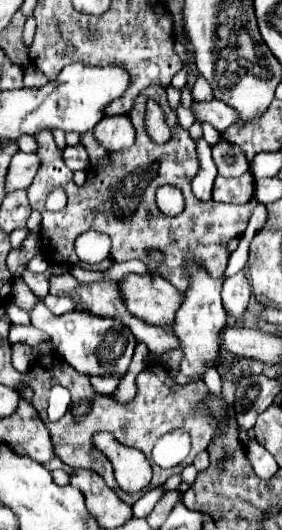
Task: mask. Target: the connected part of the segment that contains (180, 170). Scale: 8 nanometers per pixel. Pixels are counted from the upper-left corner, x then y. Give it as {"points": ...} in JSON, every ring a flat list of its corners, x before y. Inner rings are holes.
{"points":[[149,86,139,92,139,96,133,102,133,108,129,112,129,118,135,126,137,140,131,148,119,150,119,152,107,152,103,162,93,164,87,174,85,186,77,186,73,182,73,172,63,162,63,150,57,148,53,142,51,130,47,134,37,134,39,142,39,158,43,160,39,174,35,176,35,182,29,186,29,202,33,210,39,210,43,216,43,228,41,236,51,254,53,260,77,264,85,270,107,270,113,262,123,260,147,260,149,250,159,250,165,254,165,260,161,262,161,276,165,276,179,292,185,292,189,288,189,274,185,274,183,266,185,262,197,262,197,266,205,268,211,278,221,278,227,268,227,244,231,238,241,236,247,228,247,222,251,217,251,210,254,210,258,201,253,197,247,204,219,204,219,202,201,202,191,192,191,180,199,170,199,160,195,152,195,142,191,140,189,132,183,130,177,122,175,112,167,104,167,92,163,86],[153,98,159,102,159,106,165,112,167,124,171,126,173,138,169,146,155,146,145,130,143,130,143,106,145,100],[163,184,179,186,185,196,185,210,175,216,163,216,155,204,155,190],[63,186,69,194,69,204,61,212,47,212,45,210,45,198,47,194],[87,230,99,230,109,234,113,240,113,252,111,258,101,262,99,266,87,266,77,260,73,242,81,232]]}

